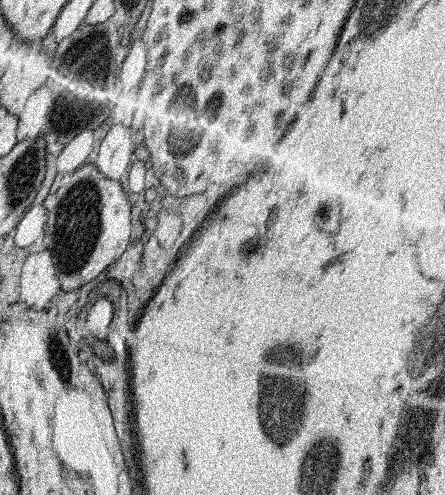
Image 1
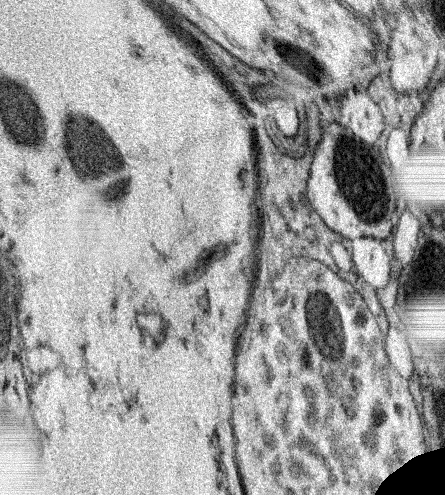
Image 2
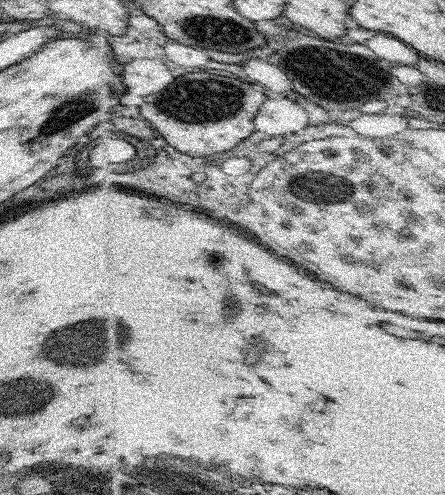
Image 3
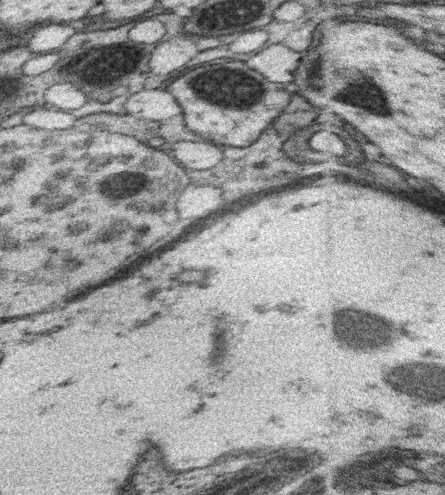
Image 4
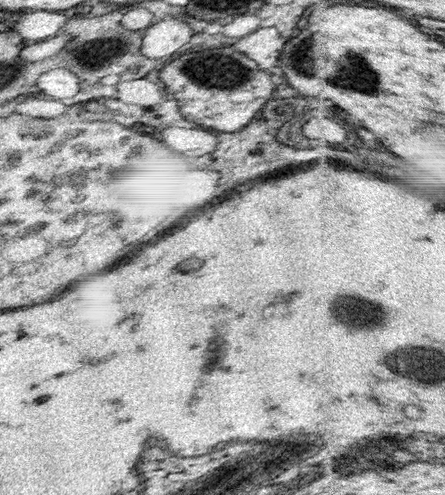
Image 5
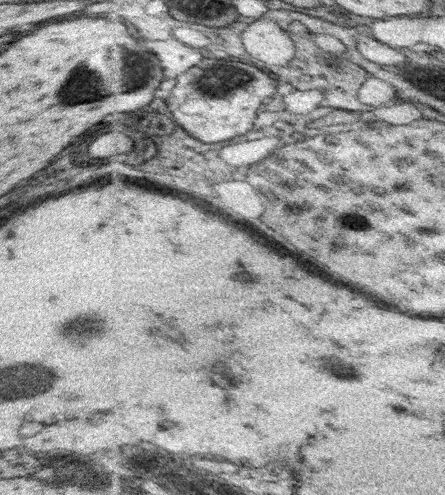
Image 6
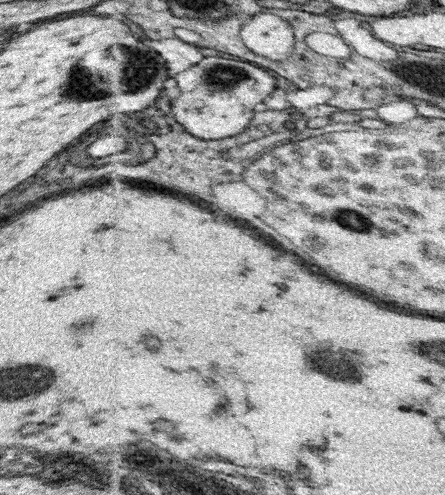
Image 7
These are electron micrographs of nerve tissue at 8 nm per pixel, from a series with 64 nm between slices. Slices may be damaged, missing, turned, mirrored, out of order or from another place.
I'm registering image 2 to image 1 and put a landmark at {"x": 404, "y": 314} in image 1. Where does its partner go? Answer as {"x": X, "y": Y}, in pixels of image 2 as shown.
{"x": 41, "y": 295}

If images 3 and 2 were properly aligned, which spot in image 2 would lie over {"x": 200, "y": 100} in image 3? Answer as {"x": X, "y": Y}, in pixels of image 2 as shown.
{"x": 362, "y": 178}

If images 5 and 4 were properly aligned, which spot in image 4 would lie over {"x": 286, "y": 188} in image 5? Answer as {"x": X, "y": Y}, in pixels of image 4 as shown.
{"x": 292, "y": 202}

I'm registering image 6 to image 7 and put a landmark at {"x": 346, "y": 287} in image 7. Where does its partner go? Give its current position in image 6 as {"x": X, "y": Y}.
{"x": 346, "y": 287}

